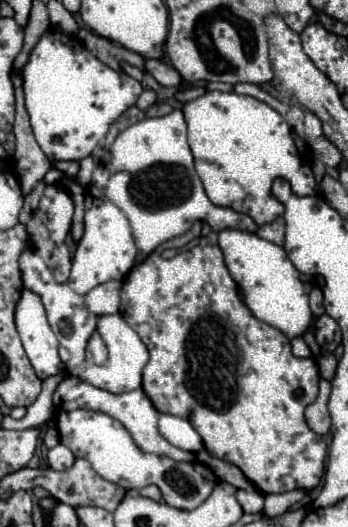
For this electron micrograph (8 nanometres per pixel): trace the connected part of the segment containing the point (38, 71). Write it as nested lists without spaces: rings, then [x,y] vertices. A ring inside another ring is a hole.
[[[47,30],[21,68],[25,108],[37,144],[51,162],[83,160],[105,138],[109,126],[137,102],[143,88],[127,76],[99,62],[83,44],[57,30]]]

